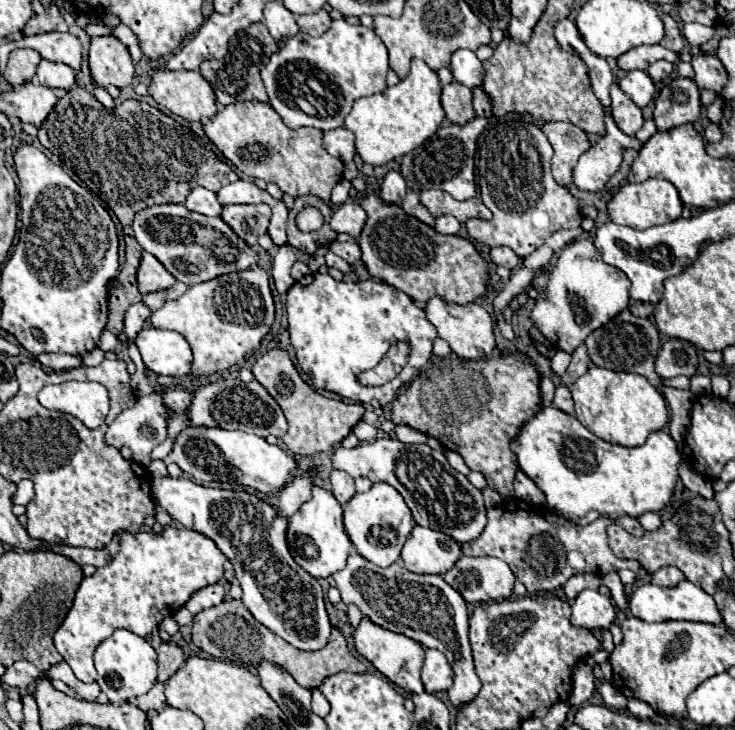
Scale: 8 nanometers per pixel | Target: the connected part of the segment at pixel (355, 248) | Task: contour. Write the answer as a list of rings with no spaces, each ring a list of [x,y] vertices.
[[[334,242],[330,244],[330,252],[338,254],[340,258],[348,260],[350,264],[360,260],[360,246],[356,242]]]

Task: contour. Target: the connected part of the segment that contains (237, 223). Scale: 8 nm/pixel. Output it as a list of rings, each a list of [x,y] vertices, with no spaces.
[[[244,204],[244,206],[224,206],[220,218],[230,224],[230,228],[246,240],[248,246],[256,244],[270,224],[272,210],[268,204]]]

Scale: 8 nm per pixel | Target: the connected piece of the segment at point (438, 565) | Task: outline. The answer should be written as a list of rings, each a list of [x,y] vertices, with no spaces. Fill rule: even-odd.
[[[416,526],[402,548],[402,560],[416,574],[446,574],[462,558],[460,544],[438,530]]]

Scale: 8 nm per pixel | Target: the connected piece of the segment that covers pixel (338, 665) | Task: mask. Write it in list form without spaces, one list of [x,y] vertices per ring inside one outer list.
[[[224,600],[220,606],[198,612],[192,624],[192,642],[200,650],[204,650],[206,654],[218,660],[230,660],[230,662],[248,664],[248,666],[258,666],[262,660],[274,662],[282,666],[284,670],[288,670],[300,686],[310,690],[318,688],[328,676],[334,676],[342,670],[348,670],[348,672],[366,670],[366,666],[350,654],[346,638],[342,636],[338,628],[332,628],[330,644],[322,648],[322,652],[298,652],[296,648],[290,648],[286,640],[282,640],[280,636],[274,636],[274,632],[270,632],[268,628],[262,628],[262,624],[258,624],[254,616],[250,616],[250,612],[240,600]]]

